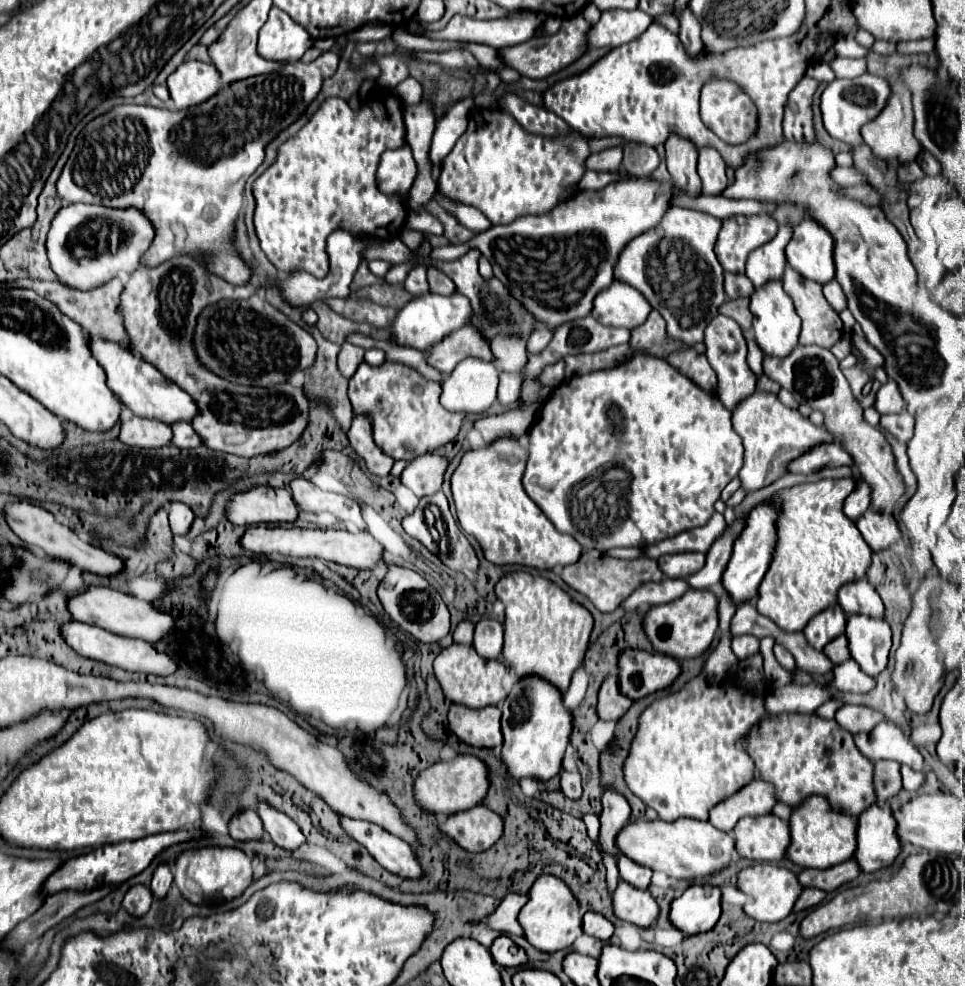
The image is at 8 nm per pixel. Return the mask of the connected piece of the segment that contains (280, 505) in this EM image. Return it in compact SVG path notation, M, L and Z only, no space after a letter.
M257 485L235 493L225 505L225 517L233 525L257 523L293 523L299 509L293 503L291 491Z

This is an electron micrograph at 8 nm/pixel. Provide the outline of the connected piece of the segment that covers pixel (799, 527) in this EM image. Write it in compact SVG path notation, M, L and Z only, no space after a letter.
M847 477L847 479L821 479L817 483L803 483L775 493L775 501L779 503L779 517L777 517L779 541L775 547L771 567L759 587L757 611L769 617L779 629L787 633L803 631L811 617L815 617L825 607L837 603L837 591L841 585L861 579L871 565L869 545L865 545L865 539L861 537L855 523L843 513L843 501L853 487L855 481Z

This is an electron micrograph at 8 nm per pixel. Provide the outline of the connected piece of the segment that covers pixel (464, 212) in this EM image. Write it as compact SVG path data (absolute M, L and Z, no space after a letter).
M437 195L435 199L437 199L437 203L439 203L441 207L445 207L449 213L453 213L453 215L459 219L461 225L465 225L465 227L471 229L473 233L481 233L481 231L485 231L487 227L491 227L491 221L489 221L479 209L469 207L469 205L463 205L463 203L455 203L455 201L451 201L451 199L443 197L443 195Z

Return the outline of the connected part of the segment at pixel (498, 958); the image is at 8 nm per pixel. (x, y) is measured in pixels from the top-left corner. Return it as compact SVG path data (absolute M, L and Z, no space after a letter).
M507 935L497 937L491 945L491 955L497 965L501 967L521 967L527 963L527 955L521 947L517 947Z

